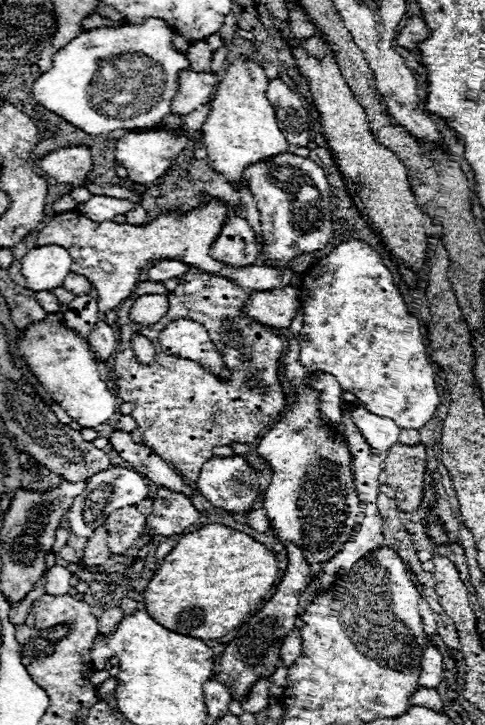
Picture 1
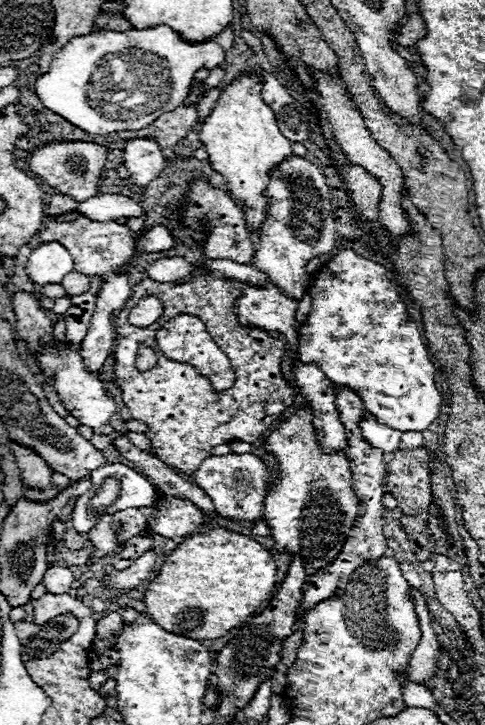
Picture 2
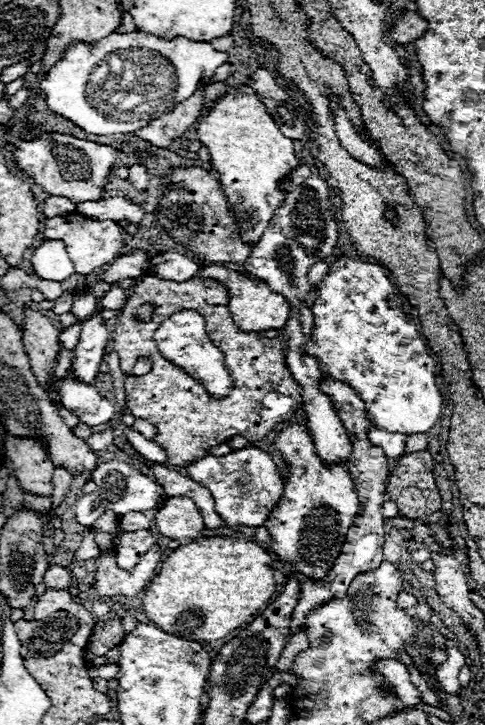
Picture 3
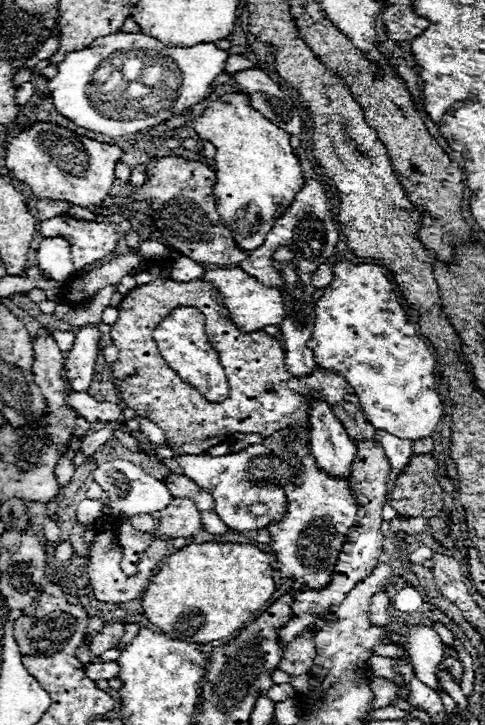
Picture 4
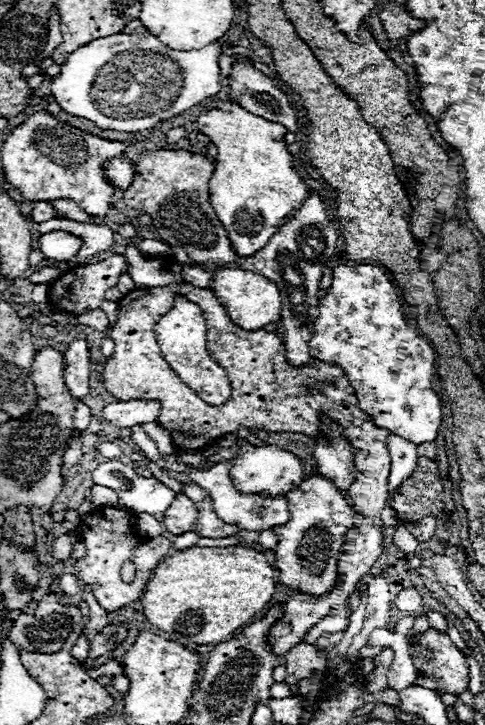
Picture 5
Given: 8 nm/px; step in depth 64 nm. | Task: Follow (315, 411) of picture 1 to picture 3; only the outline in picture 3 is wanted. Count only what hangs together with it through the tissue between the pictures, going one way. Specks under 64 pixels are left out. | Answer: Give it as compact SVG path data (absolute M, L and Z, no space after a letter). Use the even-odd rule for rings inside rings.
M216 264L200 268L200 272L196 276L214 278L214 280L226 284L226 288L230 290L232 320L234 320L234 324L238 324L238 328L242 328L246 332L250 332L250 330L284 330L286 322L290 320L290 304L286 302L286 298L282 294L274 292L266 282L254 282L248 276L242 276L240 272L226 270ZM294 422L282 428L274 438L274 448L282 454L288 476L284 480L282 500L276 502L264 522L272 538L272 552L276 552L280 560L296 566L306 578L320 580L334 566L346 542L346 532L360 512L358 494L354 492L346 462L326 466L318 458L306 422Z

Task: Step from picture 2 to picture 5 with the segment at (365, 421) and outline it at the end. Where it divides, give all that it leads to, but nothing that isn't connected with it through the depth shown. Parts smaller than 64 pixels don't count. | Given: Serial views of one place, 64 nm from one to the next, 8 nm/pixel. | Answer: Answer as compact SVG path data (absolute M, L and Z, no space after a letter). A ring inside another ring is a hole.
M394 434L386 438L386 446L390 452L390 460L392 460L388 484L390 484L390 494L394 494L398 484L414 472L418 454L416 454L416 444L402 440L400 436L394 436Z

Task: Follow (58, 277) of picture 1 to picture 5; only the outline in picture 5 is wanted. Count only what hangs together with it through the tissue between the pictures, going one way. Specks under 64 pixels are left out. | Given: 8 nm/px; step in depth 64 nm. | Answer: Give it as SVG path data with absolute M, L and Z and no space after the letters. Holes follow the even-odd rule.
M50 232L40 236L40 252L48 260L50 268L58 270L58 276L64 276L72 270L72 264L66 264L80 250L80 240L68 232Z

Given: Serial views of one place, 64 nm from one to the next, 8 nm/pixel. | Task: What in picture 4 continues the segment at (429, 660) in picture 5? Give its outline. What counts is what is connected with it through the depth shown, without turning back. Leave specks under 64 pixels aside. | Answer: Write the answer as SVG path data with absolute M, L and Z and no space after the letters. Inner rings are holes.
M444 646L444 652L446 652L446 656L444 656L444 660L440 662L440 666L438 666L438 670L444 670L444 668L448 668L450 672L452 672L452 676L460 682L460 678L462 678L462 664L460 664L460 660L452 654L452 650L448 648L448 646Z

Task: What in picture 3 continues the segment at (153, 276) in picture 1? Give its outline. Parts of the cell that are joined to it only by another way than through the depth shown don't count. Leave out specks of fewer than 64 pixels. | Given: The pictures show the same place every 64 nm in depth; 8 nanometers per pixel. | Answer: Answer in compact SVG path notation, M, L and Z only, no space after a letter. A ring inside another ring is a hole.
M162 254L150 260L150 274L162 280L186 282L194 278L198 270L200 266L182 254Z

